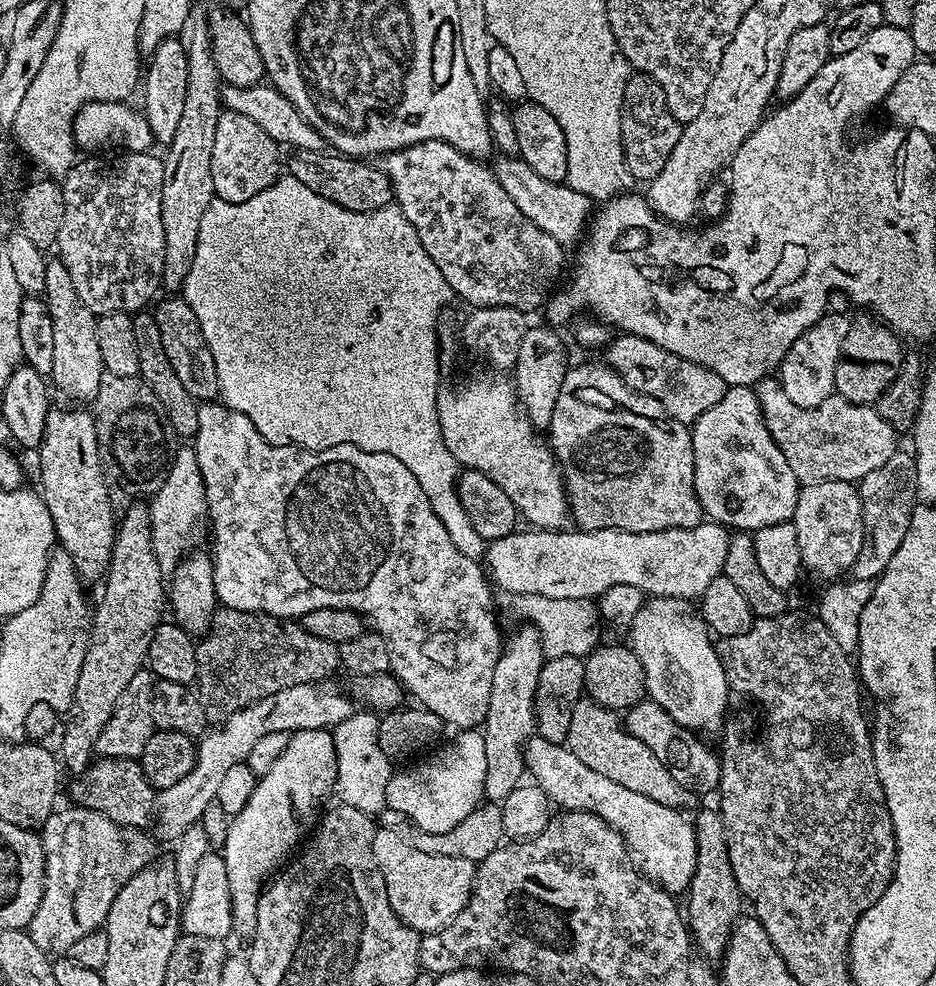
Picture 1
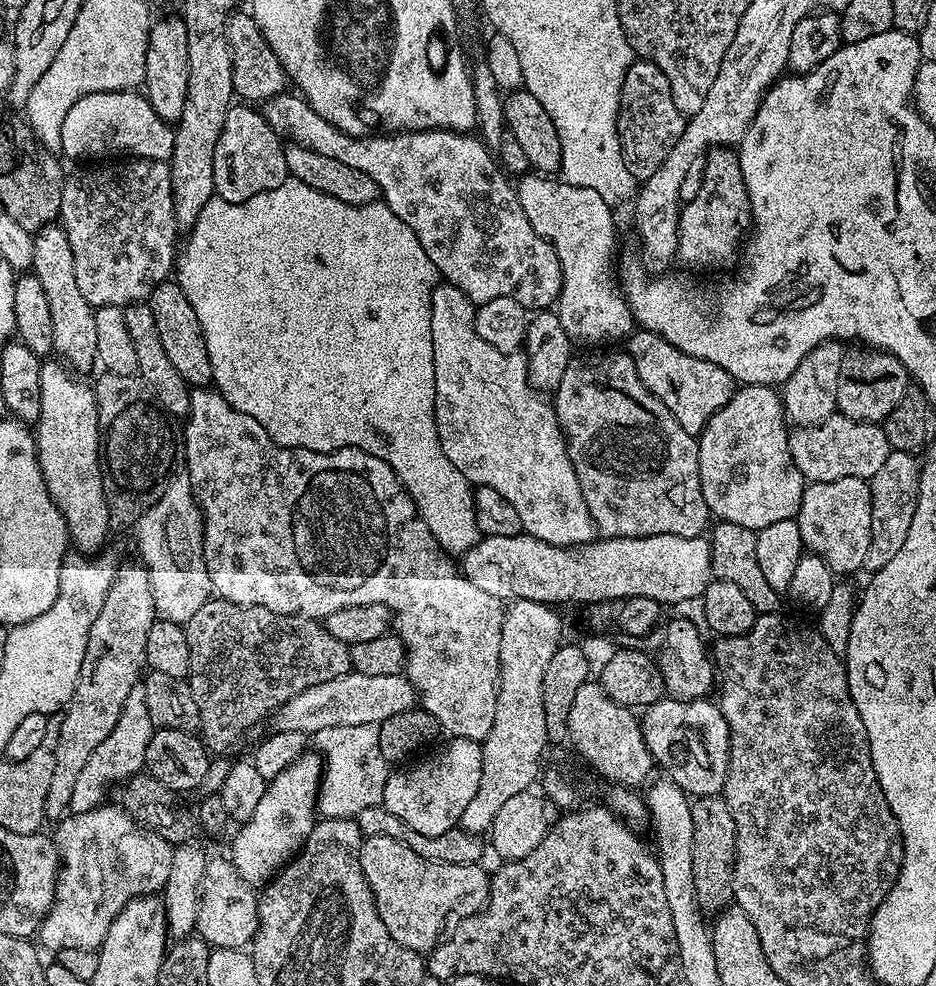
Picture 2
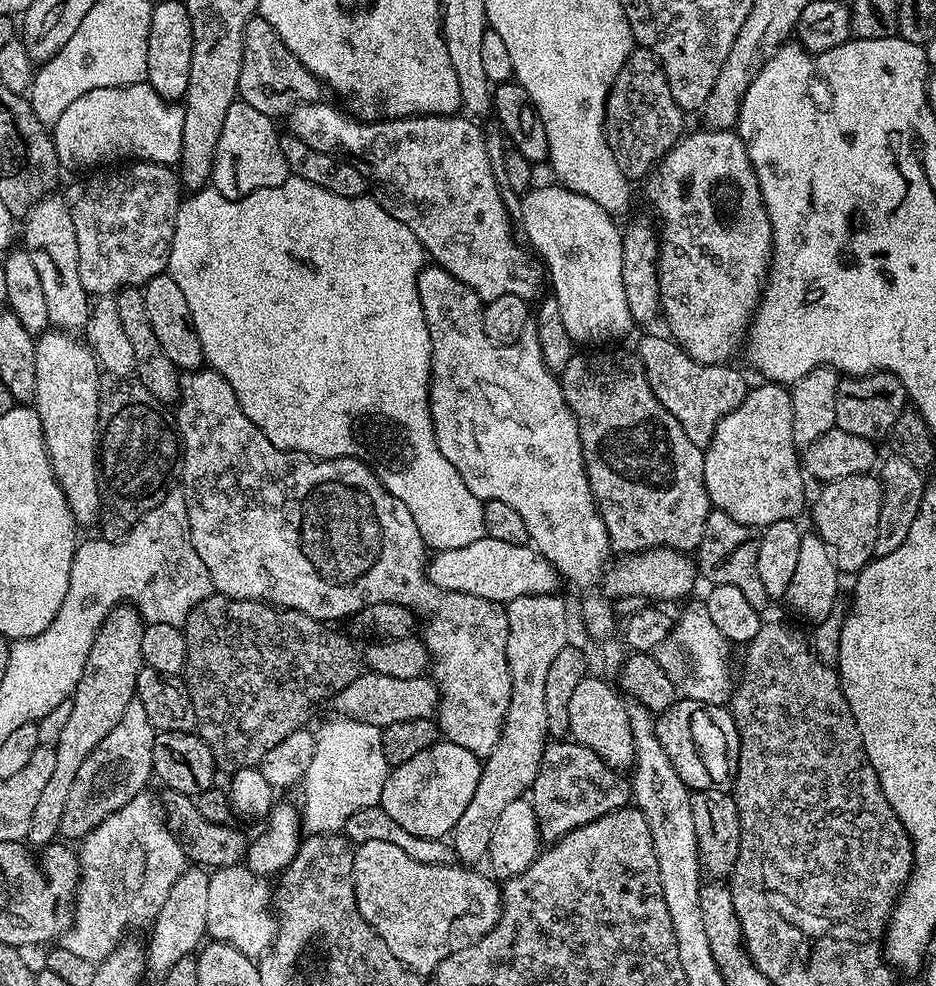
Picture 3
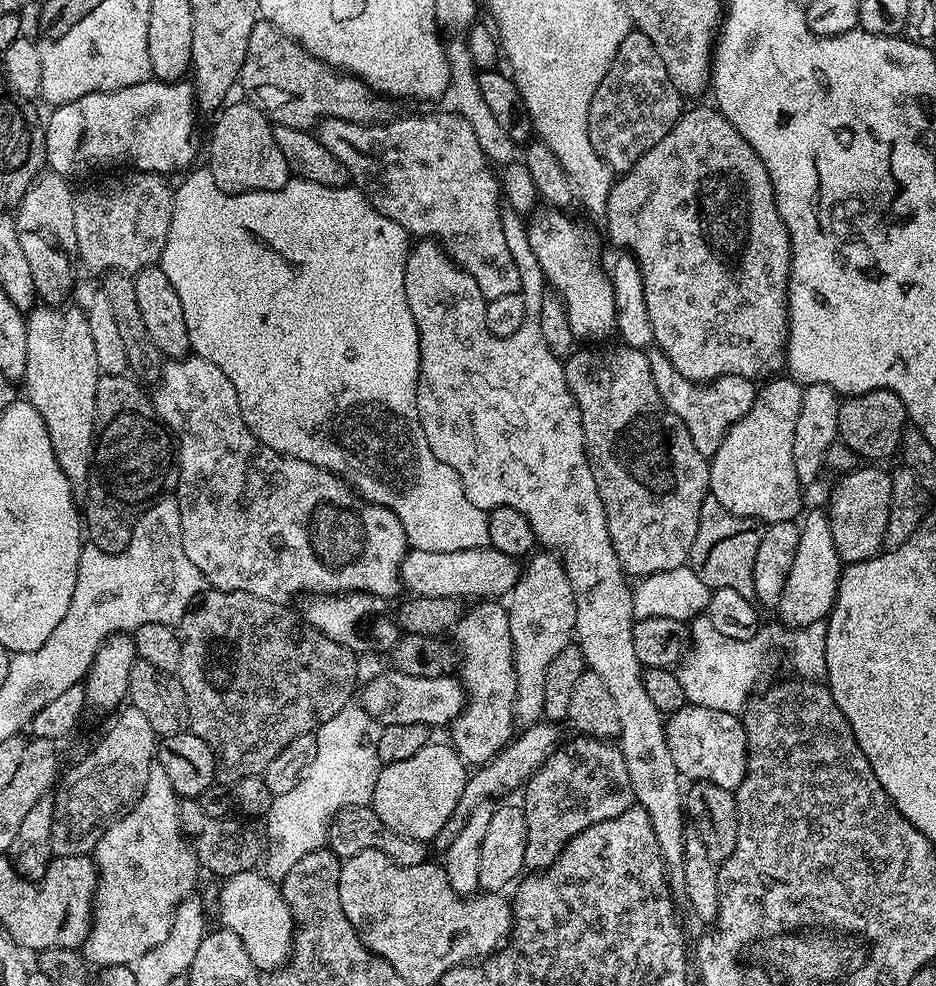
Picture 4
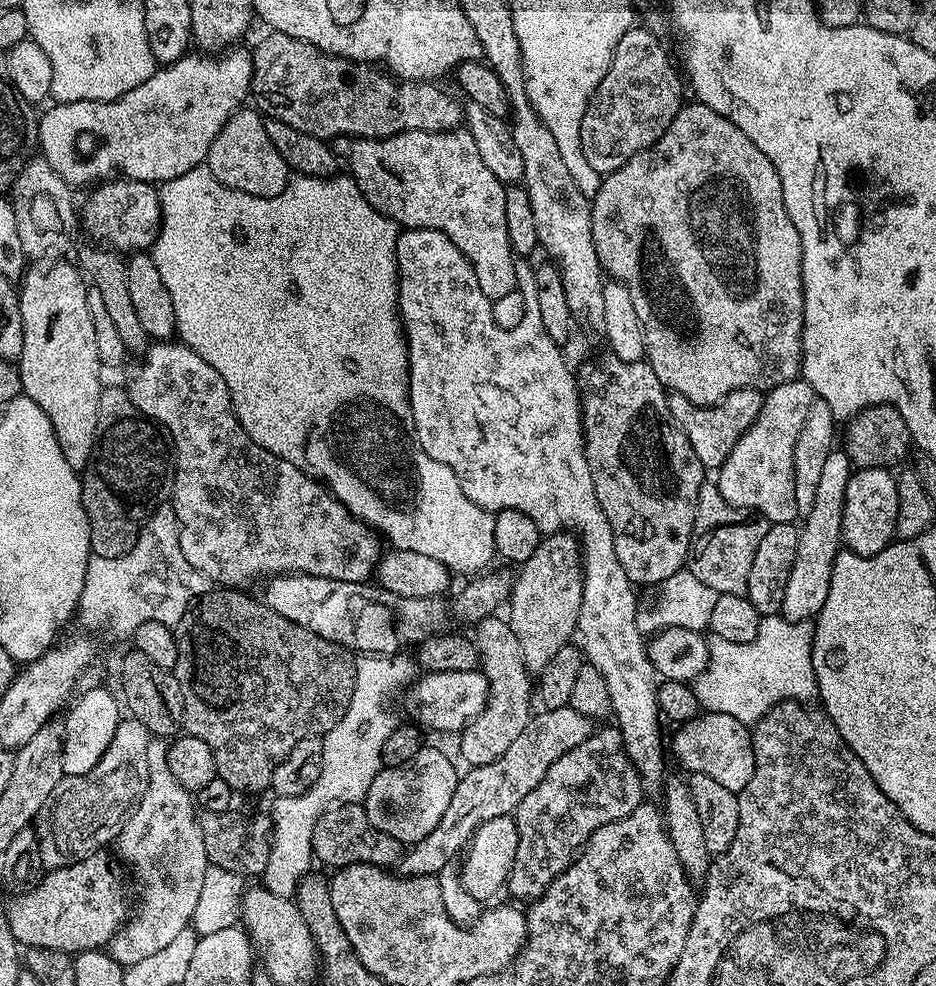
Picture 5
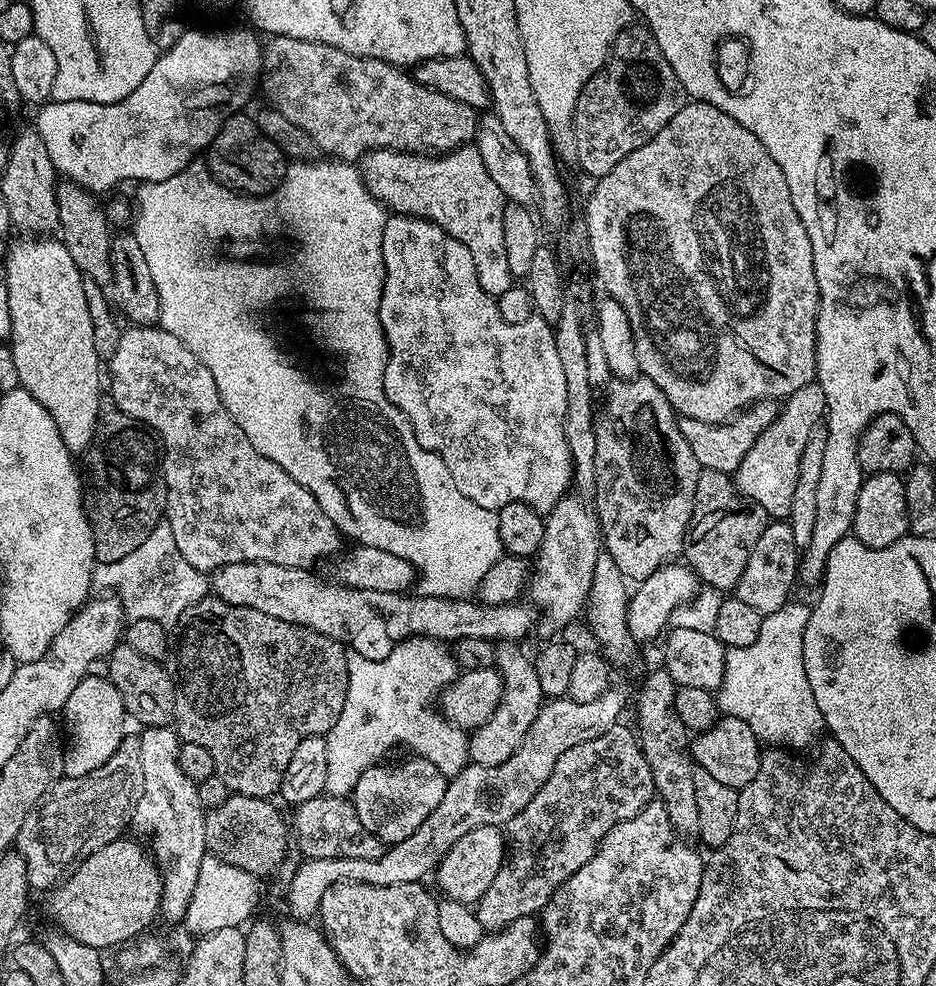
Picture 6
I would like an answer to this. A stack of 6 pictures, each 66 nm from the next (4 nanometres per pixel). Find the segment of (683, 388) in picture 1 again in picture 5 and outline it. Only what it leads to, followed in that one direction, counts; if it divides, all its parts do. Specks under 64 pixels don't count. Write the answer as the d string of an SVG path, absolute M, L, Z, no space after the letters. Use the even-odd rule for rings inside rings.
M743 388L742 390L734 390L719 404L701 406L690 402L690 398L682 398L682 394L674 392L669 395L668 405L670 406L670 414L674 414L676 424L686 434L690 446L694 446L694 454L698 454L698 462L702 462L705 470L719 470L726 462L726 458L730 458L730 450L734 450L738 438L742 438L742 434L746 434L748 427L758 418L758 412L762 410L764 398L765 393L761 389Z

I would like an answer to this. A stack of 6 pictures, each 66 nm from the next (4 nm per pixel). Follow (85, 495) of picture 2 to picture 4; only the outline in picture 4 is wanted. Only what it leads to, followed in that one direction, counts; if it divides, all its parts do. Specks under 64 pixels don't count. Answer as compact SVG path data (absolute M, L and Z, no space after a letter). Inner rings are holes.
M37 306L27 313L26 374L22 381L29 404L42 414L54 458L73 486L87 485L97 441L95 387L102 375L90 338L87 315L76 308Z

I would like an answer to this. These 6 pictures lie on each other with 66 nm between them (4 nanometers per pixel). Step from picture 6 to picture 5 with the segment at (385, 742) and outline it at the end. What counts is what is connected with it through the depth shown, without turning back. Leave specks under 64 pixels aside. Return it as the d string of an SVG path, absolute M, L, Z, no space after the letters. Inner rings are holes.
M396 654L391 658L364 658L357 663L354 698L350 698L350 706L344 717L338 722L338 726L334 726L334 730L330 730L322 737L324 749L320 759L320 777L316 779L314 786L302 793L301 796L276 796L273 799L272 809L270 809L272 849L270 850L270 862L266 866L263 879L267 881L266 887L274 894L278 894L287 900L295 897L296 887L301 877L307 875L311 869L308 867L314 864L312 835L314 834L316 819L337 804L361 803L365 794L370 790L370 782L379 774L381 770L382 742L386 742L390 730L394 730L398 723L397 717L392 717L391 710L384 708L384 703L396 691L399 693L405 686L413 683L418 676L418 665L415 659L411 655L404 655L408 654Z

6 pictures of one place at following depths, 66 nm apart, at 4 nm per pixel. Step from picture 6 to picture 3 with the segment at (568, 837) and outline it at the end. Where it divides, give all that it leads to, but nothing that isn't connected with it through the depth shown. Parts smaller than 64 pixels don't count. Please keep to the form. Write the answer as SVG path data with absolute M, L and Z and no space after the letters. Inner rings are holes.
M560 738L544 746L540 769L530 789L530 799L540 820L541 841L555 842L576 828L619 808L629 807L632 786L627 775L602 762L594 750L571 738Z

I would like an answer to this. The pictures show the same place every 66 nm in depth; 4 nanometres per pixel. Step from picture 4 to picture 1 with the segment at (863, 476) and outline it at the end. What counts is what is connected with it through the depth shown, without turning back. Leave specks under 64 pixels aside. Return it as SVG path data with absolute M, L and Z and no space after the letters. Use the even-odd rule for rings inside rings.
M823 480L801 487L796 502L796 509L790 523L794 526L794 534L798 534L798 554L801 565L808 568L816 576L825 576L825 581L832 582L843 577L854 566L864 541L864 519L862 518L862 502L857 485L851 480Z

